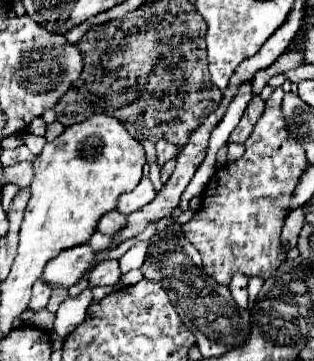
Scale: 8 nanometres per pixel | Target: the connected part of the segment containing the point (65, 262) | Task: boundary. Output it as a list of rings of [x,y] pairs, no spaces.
[[[86,244],[62,250],[62,254],[58,254],[46,264],[46,270],[42,272],[40,278],[52,288],[54,286],[70,288],[88,270],[88,266],[92,266],[92,260],[94,252]]]

